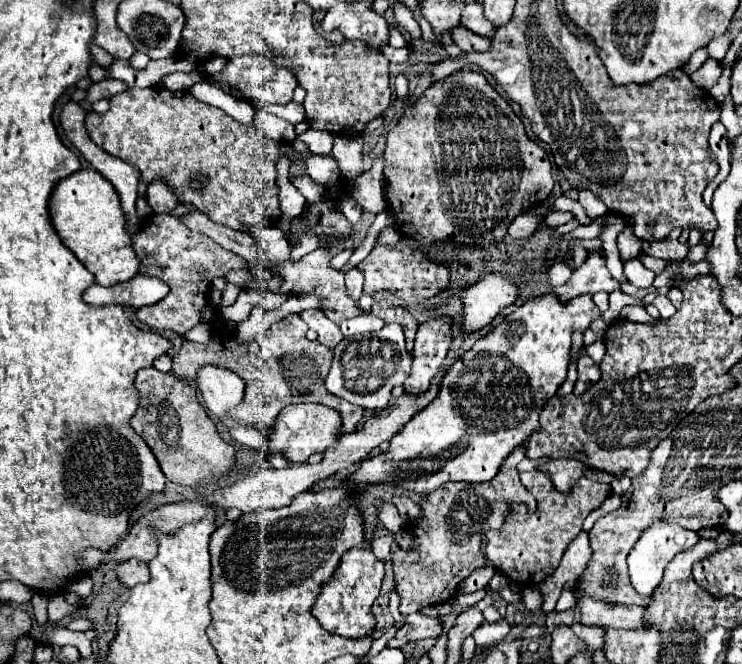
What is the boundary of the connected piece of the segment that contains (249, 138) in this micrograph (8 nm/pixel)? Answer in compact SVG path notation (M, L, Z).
M161 86L129 88L127 92L121 92L109 100L109 110L105 114L89 112L85 124L91 140L111 156L117 156L123 162L135 166L141 172L141 180L151 182L157 176L163 176L169 186L175 188L181 204L199 208L213 222L219 222L233 230L249 232L251 226L257 224L275 226L281 218L275 166L281 156L287 156L291 162L297 160L297 156L293 156L291 152L291 146L273 144L253 126L241 124L235 118L227 116L223 110L199 102L191 96L189 90L169 92Z

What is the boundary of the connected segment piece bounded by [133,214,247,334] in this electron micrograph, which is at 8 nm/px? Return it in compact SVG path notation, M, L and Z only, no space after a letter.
M155 214L149 222L149 228L143 228L133 236L133 248L141 260L139 274L157 276L171 288L169 294L157 304L139 308L137 318L153 328L173 330L177 334L185 334L199 322L201 306L207 304L207 294L215 276L225 276L235 268L247 268L243 258L221 248L215 244L215 240L199 232L191 232L175 214Z

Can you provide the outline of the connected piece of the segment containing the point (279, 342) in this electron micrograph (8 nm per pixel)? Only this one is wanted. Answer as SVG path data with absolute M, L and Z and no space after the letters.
M289 314L275 322L265 334L259 334L251 342L239 342L229 332L223 336L213 336L209 344L209 362L219 368L233 370L245 382L245 400L235 408L235 420L253 424L253 426L273 426L277 414L285 404L299 402L319 402L329 408L335 408L343 416L343 430L353 432L363 416L363 408L353 406L351 402L331 396L325 388L325 378L331 368L333 350L325 348L319 342L309 342L305 338L307 324L299 314Z

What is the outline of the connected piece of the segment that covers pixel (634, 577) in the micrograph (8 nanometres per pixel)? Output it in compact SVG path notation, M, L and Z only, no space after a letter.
M655 522L651 528L647 528L647 532L643 532L643 536L637 540L637 544L633 546L633 550L627 556L627 564L629 564L629 578L633 588L639 592L639 596L647 598L653 594L655 586L661 582L663 578L663 570L665 566L675 558L675 554L689 550L693 544L697 544L699 534L693 530L685 530L679 524L667 524L667 522Z

